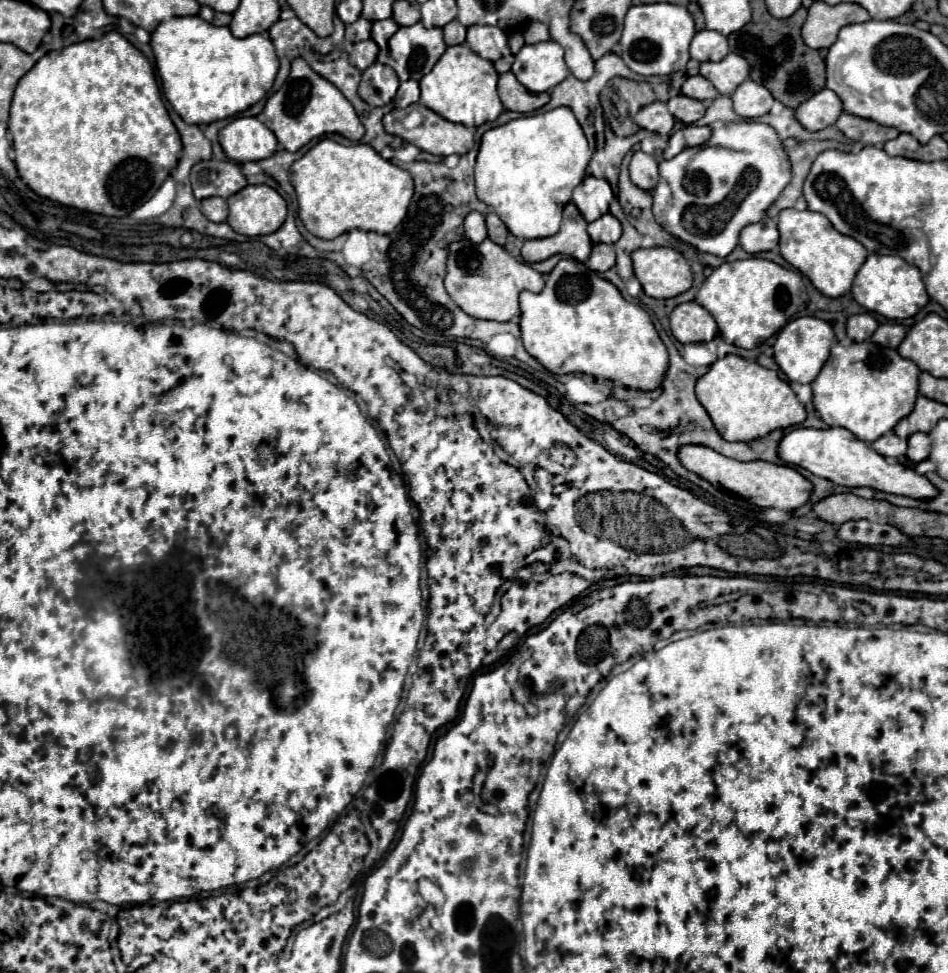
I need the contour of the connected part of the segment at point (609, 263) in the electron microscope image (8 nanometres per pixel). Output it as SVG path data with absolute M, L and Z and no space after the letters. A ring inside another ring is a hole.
M593 245L593 253L587 261L591 271L603 273L615 265L615 247L613 245Z

